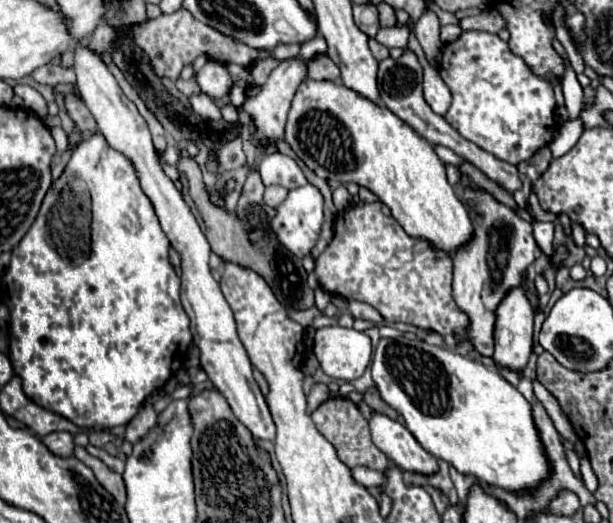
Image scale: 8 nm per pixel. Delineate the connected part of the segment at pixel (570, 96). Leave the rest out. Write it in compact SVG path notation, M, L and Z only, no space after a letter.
M553 38L553 48L559 52L559 56L563 58L563 64L565 64L565 72L563 72L563 96L565 96L565 106L569 110L569 120L577 118L579 116L579 110L581 110L581 104L583 104L583 88L581 84L577 82L577 74L563 50L563 46L557 42L557 38Z

